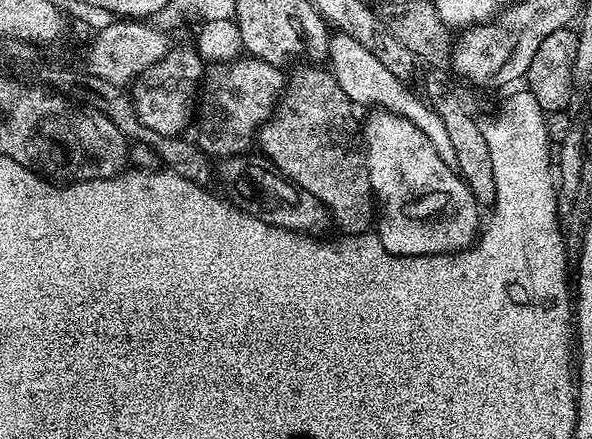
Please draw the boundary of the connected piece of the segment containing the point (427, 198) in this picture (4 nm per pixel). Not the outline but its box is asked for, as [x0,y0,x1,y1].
[362,107,482,256]

